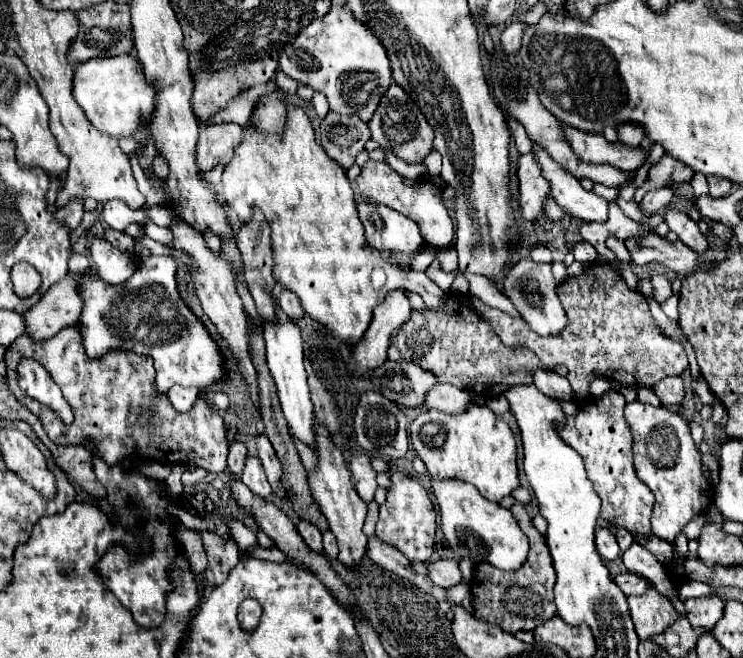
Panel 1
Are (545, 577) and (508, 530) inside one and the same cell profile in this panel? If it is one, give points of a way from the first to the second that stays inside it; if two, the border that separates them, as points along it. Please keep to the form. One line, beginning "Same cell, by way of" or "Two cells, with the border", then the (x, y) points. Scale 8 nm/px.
Two cells, with the border (477, 564), (487, 562), (503, 571), (517, 571), (526, 563), (530, 547), (528, 537), (519, 527), (510, 509)

